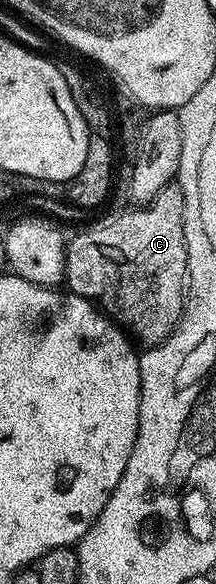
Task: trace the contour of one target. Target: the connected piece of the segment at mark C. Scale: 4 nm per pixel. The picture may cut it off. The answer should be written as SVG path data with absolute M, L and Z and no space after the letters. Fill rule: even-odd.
M171 182L164 190L160 190L160 194L153 196L150 203L131 209L131 212L122 212L111 220L98 220L83 232L69 237L64 280L67 285L70 283L69 291L73 295L93 302L135 341L143 340L143 345L153 346L170 337L182 319L182 309L188 295L188 254L184 234L186 203L182 189L177 183Z

